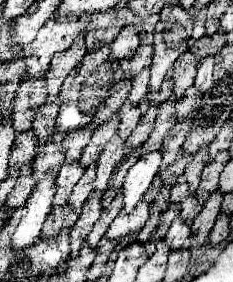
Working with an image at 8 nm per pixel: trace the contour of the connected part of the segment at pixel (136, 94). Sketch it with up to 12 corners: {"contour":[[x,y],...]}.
{"contour":[[148,68],[134,76],[130,100],[134,106],[146,94]]}

